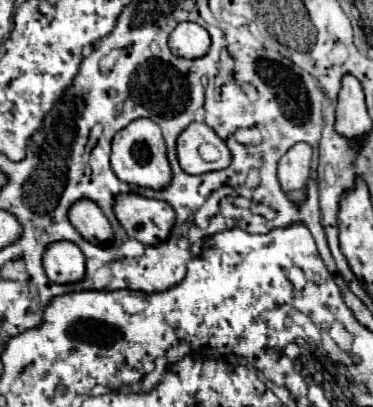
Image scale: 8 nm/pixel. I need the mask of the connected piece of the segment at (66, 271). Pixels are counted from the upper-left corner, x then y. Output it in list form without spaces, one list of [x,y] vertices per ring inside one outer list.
[[[50,243],[42,255],[42,261],[48,279],[54,283],[74,283],[84,277],[84,255],[76,243]]]

